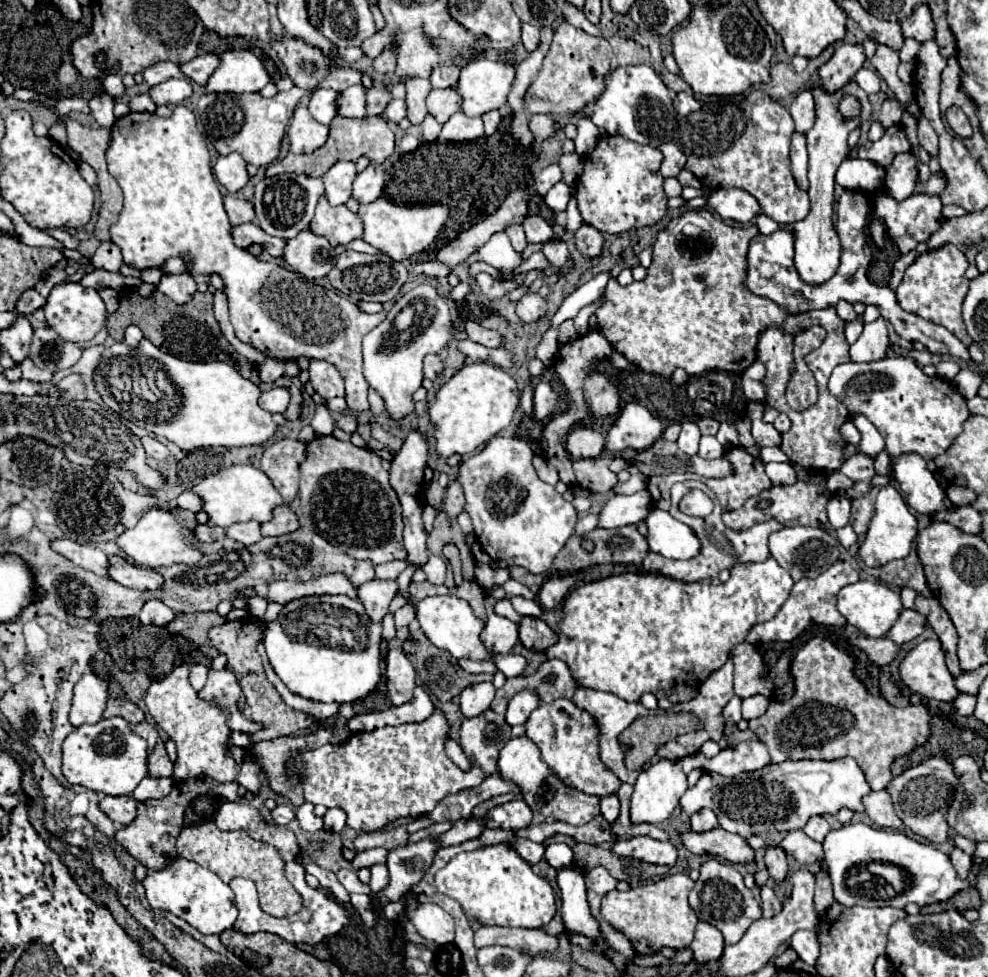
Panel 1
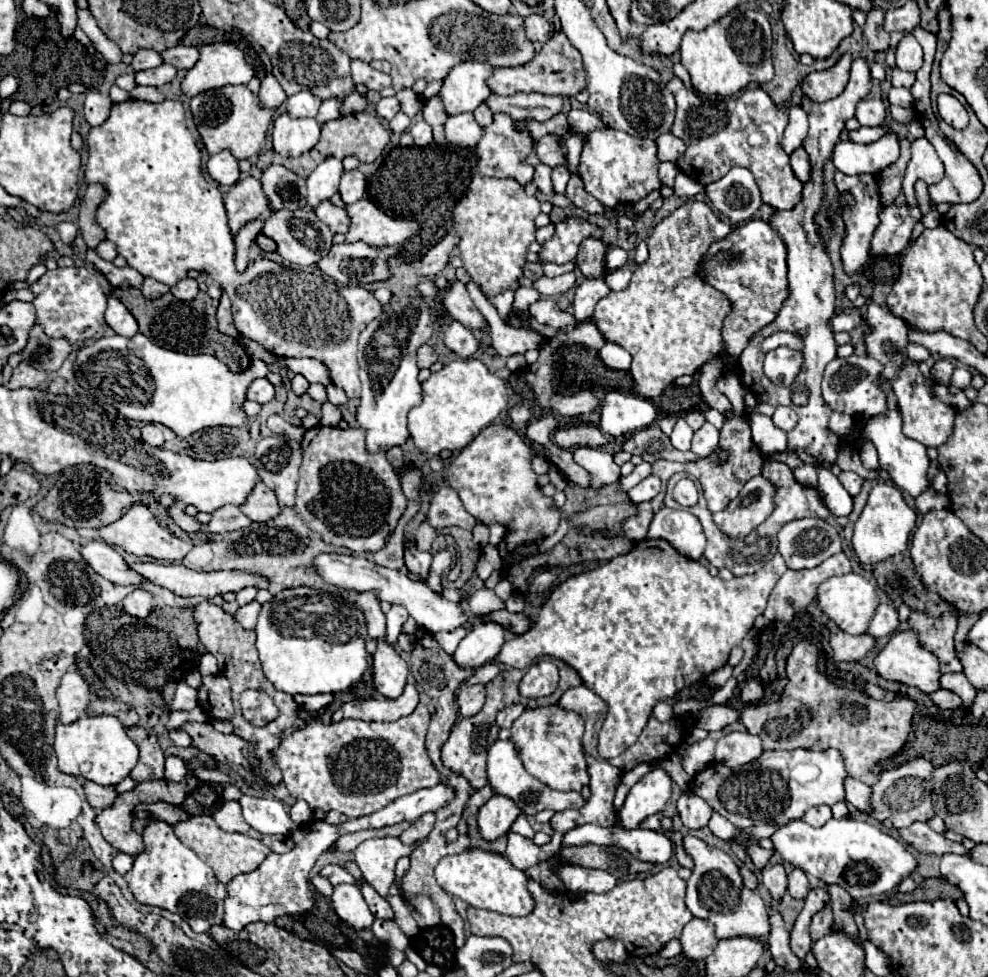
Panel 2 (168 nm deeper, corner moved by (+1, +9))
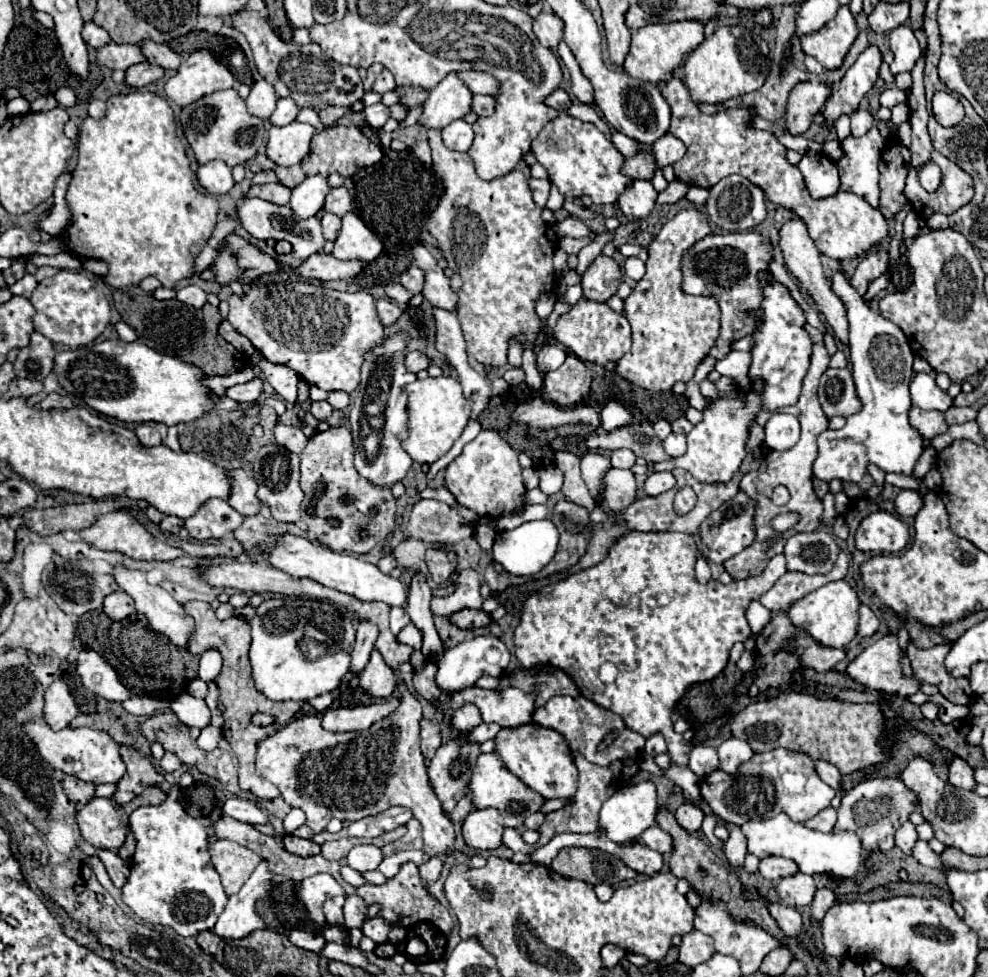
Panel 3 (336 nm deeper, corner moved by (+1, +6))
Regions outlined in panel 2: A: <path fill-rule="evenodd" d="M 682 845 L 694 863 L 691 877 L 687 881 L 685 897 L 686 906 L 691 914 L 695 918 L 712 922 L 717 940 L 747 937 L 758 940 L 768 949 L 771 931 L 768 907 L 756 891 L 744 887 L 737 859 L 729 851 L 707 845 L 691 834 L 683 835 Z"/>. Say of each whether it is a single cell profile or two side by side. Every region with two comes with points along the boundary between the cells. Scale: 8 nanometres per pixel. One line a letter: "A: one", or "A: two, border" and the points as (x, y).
A: one

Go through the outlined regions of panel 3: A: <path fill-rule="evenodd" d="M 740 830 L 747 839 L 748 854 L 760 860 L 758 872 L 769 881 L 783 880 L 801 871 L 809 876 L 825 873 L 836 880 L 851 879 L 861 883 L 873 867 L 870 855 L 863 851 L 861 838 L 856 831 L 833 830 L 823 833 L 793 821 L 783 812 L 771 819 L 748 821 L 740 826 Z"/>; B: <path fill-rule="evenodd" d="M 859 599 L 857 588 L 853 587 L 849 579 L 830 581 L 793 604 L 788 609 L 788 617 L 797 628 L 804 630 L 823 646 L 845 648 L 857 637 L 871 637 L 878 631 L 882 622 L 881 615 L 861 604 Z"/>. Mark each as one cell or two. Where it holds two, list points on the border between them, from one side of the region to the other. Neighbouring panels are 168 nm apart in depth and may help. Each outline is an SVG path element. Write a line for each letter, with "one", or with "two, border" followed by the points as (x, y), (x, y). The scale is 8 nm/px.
A: two, border (760, 860), (770, 855), (782, 856), (793, 861), (799, 870)
B: two, border (861, 604), (857, 612), (858, 636)

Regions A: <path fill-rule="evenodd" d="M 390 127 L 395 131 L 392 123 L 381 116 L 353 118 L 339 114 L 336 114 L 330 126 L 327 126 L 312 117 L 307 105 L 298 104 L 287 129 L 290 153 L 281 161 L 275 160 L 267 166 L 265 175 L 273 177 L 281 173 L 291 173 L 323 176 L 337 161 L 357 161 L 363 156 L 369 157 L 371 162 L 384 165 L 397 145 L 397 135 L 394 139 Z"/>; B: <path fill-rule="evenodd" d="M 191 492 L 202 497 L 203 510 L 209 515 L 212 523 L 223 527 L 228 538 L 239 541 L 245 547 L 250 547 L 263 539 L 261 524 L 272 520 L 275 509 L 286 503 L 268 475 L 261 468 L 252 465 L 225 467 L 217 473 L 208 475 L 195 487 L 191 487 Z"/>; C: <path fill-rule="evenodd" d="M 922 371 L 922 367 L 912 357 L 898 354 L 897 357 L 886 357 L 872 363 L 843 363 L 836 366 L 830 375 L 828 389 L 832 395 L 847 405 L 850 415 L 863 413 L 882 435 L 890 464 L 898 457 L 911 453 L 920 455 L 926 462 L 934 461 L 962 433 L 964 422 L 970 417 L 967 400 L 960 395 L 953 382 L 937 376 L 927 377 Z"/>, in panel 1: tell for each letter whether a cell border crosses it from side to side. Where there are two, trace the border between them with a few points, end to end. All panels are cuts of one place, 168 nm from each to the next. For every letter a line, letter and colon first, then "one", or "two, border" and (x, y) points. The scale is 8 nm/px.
A: two, border (329, 126), (327, 138), (319, 147), (310, 153), (290, 152)
B: two, border (260, 524), (252, 519), (236, 522), (225, 529)
C: one

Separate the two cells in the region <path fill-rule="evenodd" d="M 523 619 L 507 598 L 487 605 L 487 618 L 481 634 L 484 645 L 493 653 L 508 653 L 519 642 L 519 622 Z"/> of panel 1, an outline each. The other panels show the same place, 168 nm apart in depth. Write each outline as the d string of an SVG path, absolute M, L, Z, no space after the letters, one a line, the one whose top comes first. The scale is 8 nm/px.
M507 598L493 601L492 606L494 613L498 616L506 617L506 619L510 619L516 623L519 623L523 619L523 615L520 615L520 613L514 609L511 601Z
M492 604L487 605L487 618L481 634L484 645L493 653L508 653L519 642L519 623L496 615Z

